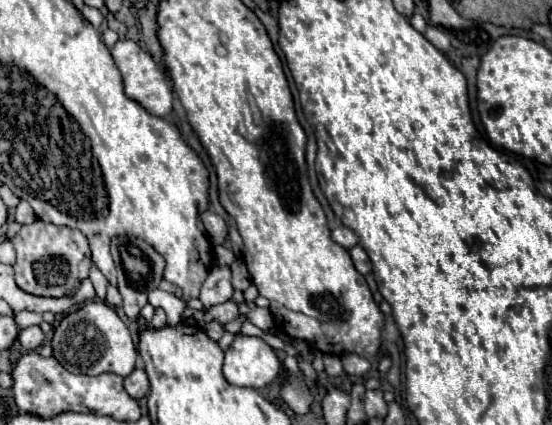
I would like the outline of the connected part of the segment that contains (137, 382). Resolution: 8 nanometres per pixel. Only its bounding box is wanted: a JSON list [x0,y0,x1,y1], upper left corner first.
[124,369,150,399]

